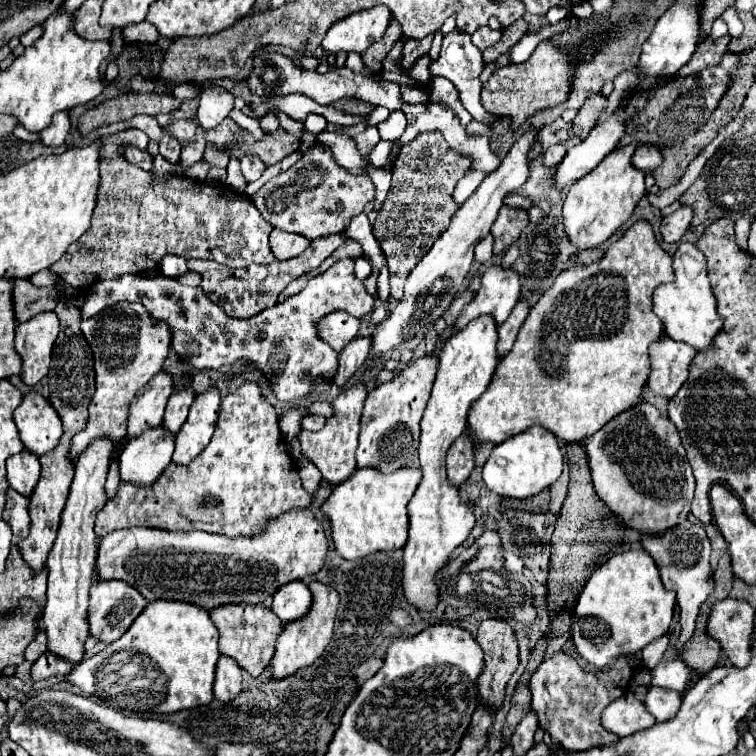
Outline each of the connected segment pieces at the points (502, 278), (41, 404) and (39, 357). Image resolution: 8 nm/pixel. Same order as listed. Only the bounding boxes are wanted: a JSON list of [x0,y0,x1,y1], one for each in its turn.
[[456,266,522,330],[14,390,62,456],[16,312,60,386]]

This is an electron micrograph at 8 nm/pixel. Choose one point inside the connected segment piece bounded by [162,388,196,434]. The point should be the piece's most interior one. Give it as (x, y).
(179, 404)

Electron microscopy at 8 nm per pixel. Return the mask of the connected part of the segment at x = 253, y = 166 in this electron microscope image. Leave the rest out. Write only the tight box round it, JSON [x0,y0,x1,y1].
[240,156,266,182]

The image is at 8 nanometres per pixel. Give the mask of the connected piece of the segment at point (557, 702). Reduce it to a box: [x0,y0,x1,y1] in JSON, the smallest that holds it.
[528,652,636,752]

